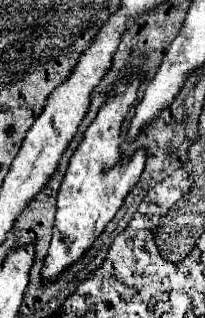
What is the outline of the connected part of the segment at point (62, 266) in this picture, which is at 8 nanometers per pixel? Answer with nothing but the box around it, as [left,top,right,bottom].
[42,80,144,282]

